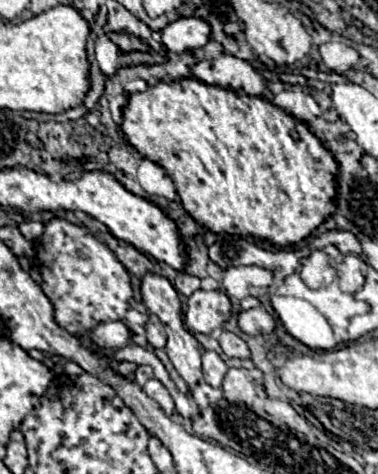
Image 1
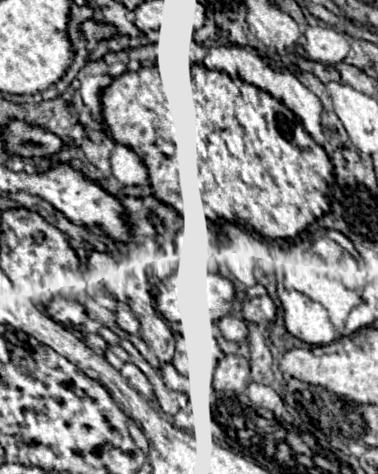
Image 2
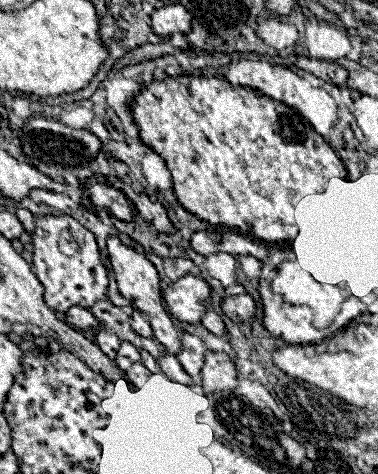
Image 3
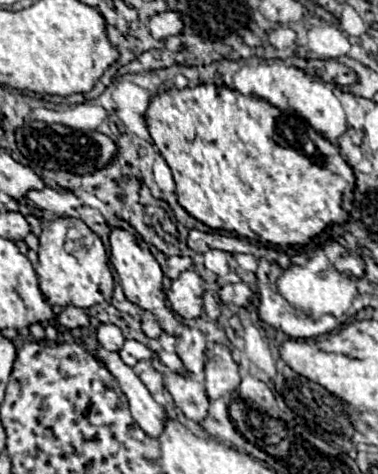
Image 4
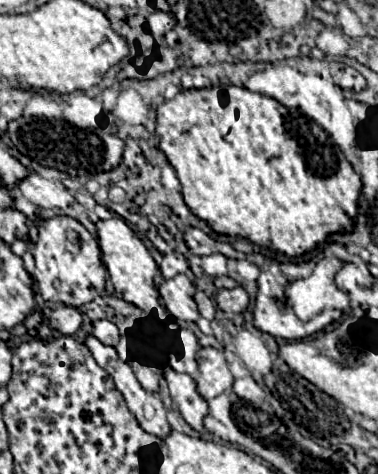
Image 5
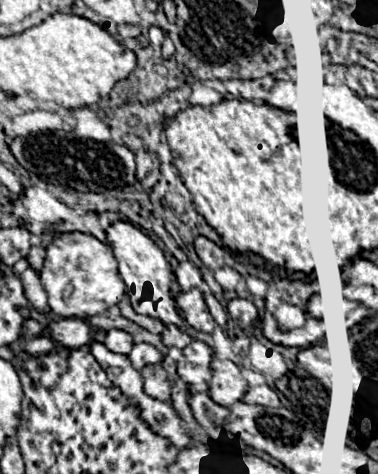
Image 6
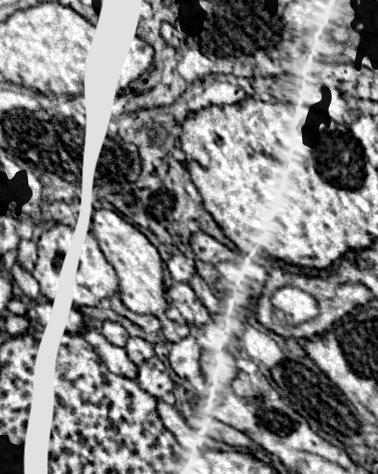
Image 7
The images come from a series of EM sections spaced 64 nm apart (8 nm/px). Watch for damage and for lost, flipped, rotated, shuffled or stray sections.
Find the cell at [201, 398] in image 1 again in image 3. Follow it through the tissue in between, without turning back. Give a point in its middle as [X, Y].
[171, 366]

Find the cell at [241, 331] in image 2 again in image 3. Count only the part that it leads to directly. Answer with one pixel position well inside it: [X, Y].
[211, 321]

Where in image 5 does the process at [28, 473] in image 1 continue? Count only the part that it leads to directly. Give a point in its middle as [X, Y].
[2, 467]

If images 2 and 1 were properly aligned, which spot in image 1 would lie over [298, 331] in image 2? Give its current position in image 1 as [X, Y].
[296, 338]

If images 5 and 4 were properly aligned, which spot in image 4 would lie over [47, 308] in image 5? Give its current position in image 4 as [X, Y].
[50, 305]

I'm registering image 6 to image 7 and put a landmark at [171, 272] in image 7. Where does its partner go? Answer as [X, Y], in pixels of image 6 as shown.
[178, 278]

